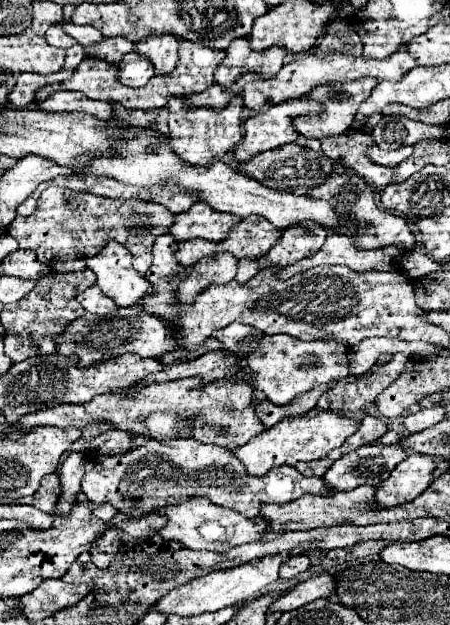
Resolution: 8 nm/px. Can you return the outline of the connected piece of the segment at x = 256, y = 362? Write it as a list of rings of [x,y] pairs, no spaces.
[[[274,334],[266,336],[260,346],[246,358],[248,380],[266,394],[272,404],[290,404],[296,396],[310,392],[316,386],[330,386],[332,382],[348,376],[346,348],[336,342],[304,342],[292,336]]]

